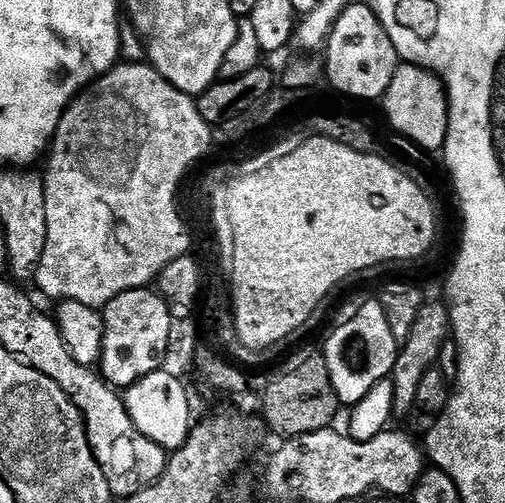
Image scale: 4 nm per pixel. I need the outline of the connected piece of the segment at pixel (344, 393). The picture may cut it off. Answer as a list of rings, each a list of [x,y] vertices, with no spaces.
[[[379,299],[366,301],[345,324],[338,325],[329,334],[322,355],[341,405],[355,406],[378,382],[389,379],[397,351],[398,342],[390,331],[390,322],[386,322],[386,310],[382,310]]]

